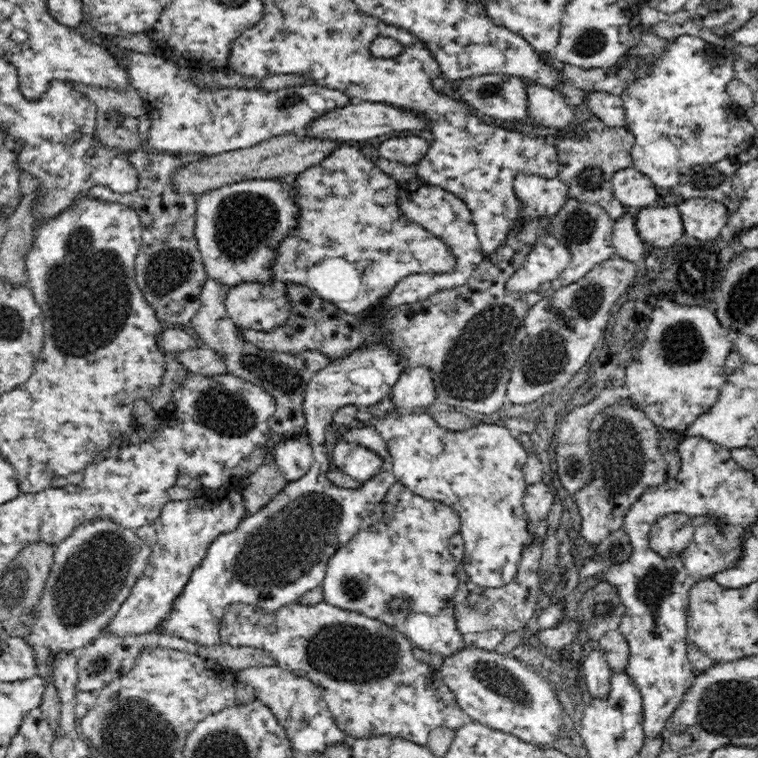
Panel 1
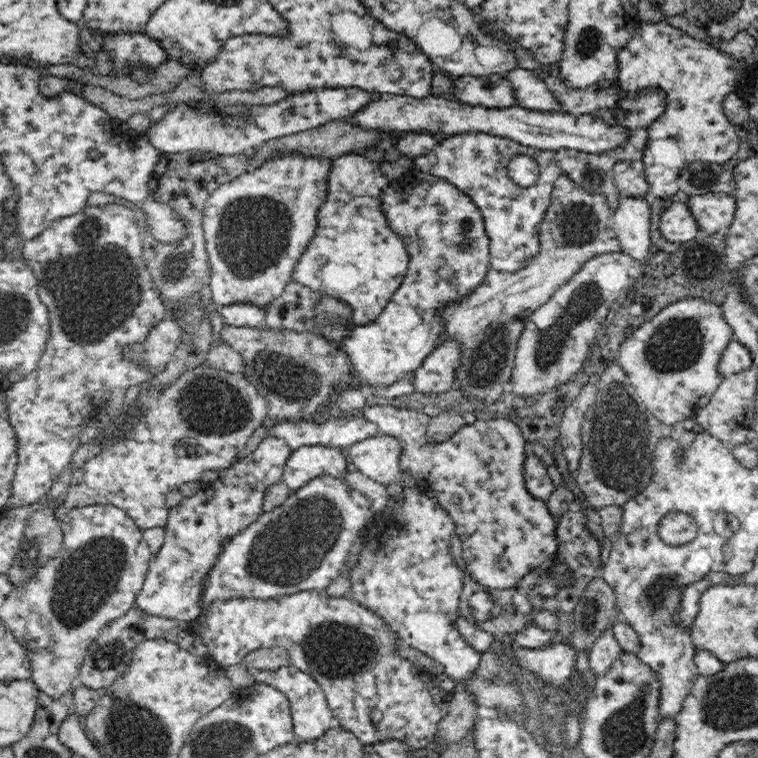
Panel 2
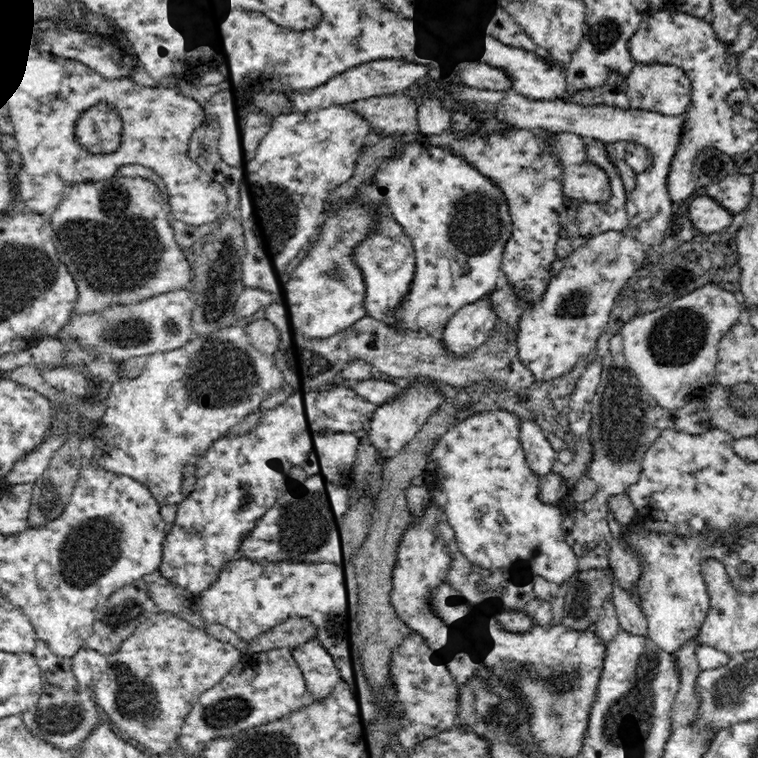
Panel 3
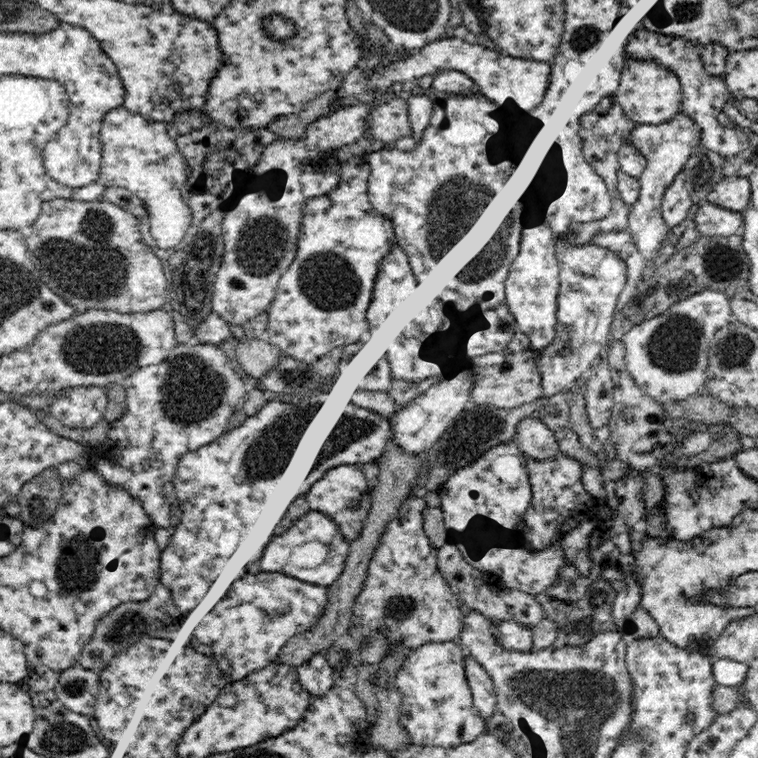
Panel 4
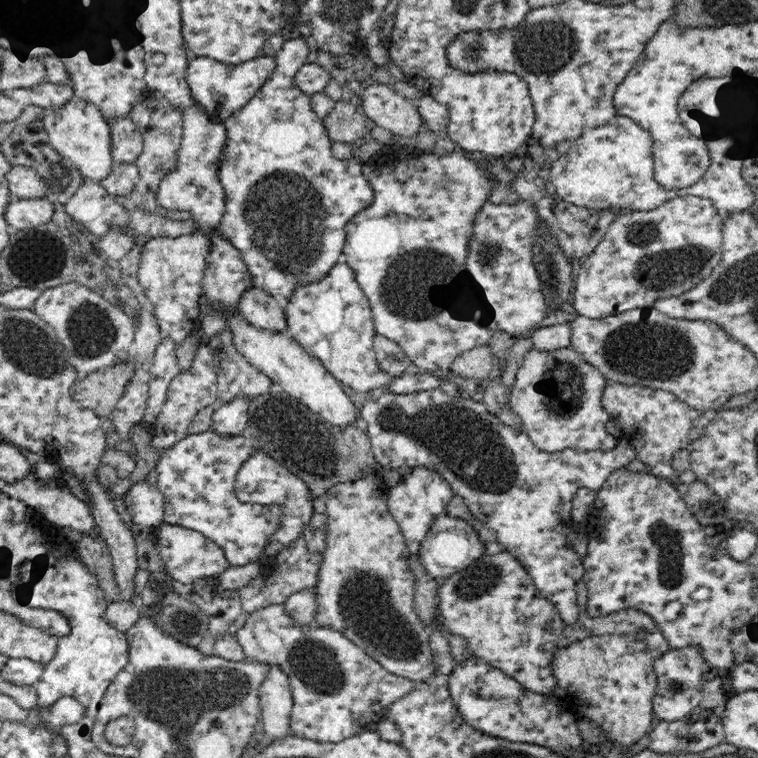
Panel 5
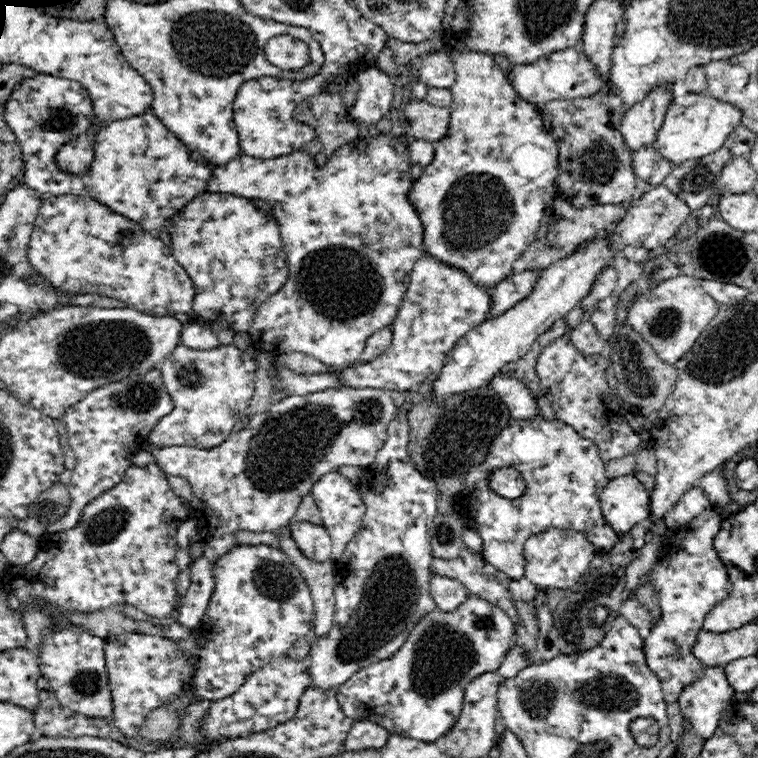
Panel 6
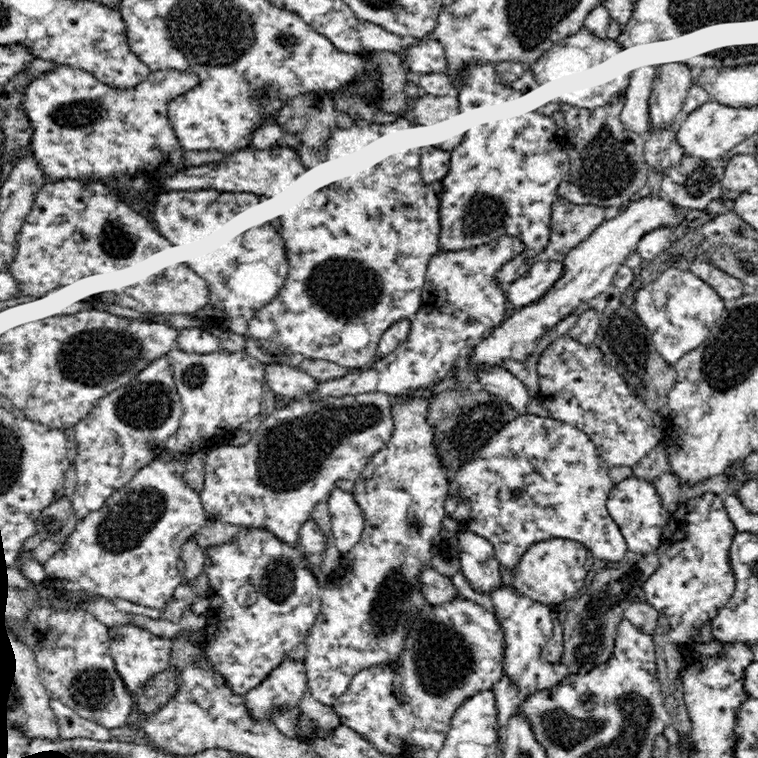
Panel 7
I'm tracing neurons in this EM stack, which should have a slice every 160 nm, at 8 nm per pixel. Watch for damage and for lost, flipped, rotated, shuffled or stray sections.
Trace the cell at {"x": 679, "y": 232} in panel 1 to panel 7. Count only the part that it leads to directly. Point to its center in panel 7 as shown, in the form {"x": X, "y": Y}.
{"x": 755, "y": 209}

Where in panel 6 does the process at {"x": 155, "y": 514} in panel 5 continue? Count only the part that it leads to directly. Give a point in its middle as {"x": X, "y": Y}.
{"x": 625, "y": 500}

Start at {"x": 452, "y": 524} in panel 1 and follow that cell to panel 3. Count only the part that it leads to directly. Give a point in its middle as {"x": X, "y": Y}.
{"x": 423, "y": 563}

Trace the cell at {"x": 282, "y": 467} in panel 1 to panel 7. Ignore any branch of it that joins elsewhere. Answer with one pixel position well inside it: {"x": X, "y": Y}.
{"x": 347, "y": 517}

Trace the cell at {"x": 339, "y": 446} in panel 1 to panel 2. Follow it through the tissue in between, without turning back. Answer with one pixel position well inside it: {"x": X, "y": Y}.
{"x": 380, "y": 458}

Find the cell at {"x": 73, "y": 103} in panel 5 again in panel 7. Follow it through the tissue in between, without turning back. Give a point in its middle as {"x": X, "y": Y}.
{"x": 710, "y": 132}

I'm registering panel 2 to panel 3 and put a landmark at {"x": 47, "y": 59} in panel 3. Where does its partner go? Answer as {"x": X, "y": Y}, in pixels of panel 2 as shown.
{"x": 26, "y": 89}

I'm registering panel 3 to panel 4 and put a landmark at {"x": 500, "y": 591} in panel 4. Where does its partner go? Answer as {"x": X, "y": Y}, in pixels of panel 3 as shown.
{"x": 491, "y": 573}

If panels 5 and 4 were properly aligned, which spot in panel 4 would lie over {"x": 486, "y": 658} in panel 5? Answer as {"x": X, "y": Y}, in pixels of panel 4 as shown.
{"x": 272, "y": 659}

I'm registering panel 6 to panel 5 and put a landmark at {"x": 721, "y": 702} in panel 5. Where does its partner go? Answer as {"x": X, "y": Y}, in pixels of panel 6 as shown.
{"x": 36, "y": 702}

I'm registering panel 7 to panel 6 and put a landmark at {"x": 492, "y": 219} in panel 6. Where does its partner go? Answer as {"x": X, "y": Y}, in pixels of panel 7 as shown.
{"x": 495, "y": 228}

